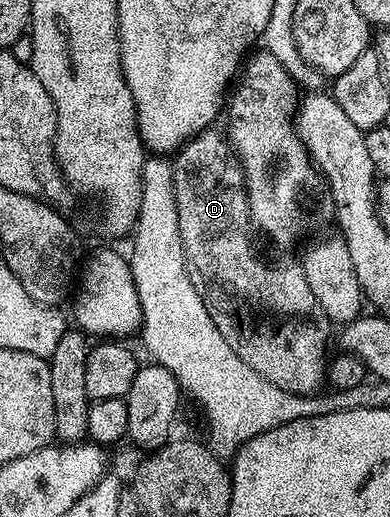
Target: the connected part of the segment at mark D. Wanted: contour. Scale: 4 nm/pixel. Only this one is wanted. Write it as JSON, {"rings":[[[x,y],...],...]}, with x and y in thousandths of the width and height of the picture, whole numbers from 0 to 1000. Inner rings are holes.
{"rings":[[[536,246],[464,280],[449,290],[441,311],[446,385],[456,393],[456,447],[487,547],[497,547],[497,563],[518,571],[518,594],[528,594],[528,609],[538,609],[549,632],[569,640],[569,656],[579,656],[579,663],[590,663],[605,685],[641,702],[662,725],[692,733],[692,741],[723,749],[723,756],[815,762],[833,743],[836,708],[846,696],[846,623],[815,578],[805,578],[795,547],[785,547],[777,511],[685,505],[656,491],[646,476],[649,445],[636,416],[636,371],[626,366],[626,327],[605,309],[582,263],[549,251]]]}

